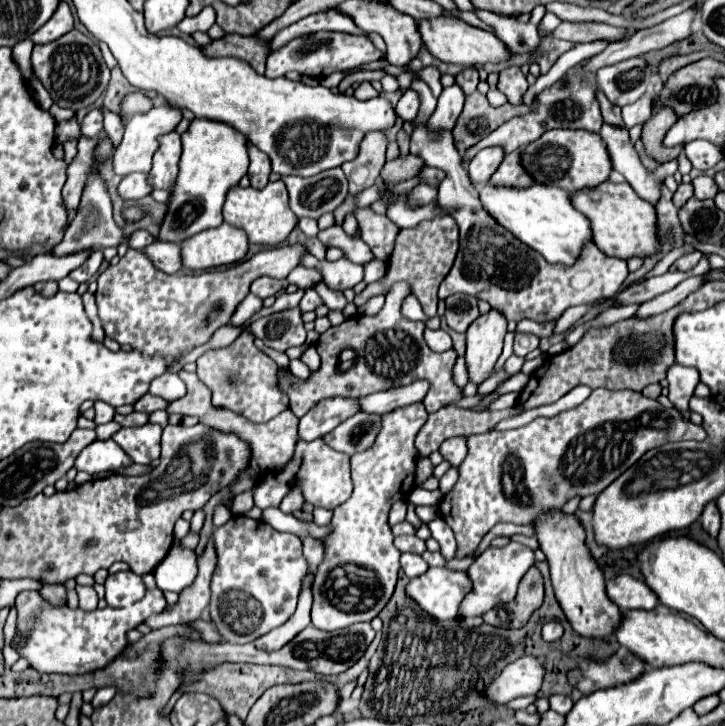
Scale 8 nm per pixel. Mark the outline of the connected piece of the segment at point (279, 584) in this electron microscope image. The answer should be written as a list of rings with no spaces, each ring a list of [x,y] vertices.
[[[232,516],[224,526],[216,528],[212,538],[218,562],[210,584],[210,618],[220,636],[232,644],[246,644],[284,624],[296,610],[300,580],[308,572],[300,552],[300,538],[244,516]]]

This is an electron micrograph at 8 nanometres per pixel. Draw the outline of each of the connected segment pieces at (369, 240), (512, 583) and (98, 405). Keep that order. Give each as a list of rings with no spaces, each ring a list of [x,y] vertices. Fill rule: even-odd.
[[[356,210],[354,216],[360,224],[362,240],[370,246],[372,254],[380,260],[388,260],[392,250],[394,250],[394,240],[396,240],[398,228],[382,214]]]
[[[510,542],[502,548],[486,548],[478,560],[468,568],[468,576],[472,580],[472,592],[464,598],[462,606],[460,606],[460,616],[462,618],[472,618],[472,616],[482,616],[484,612],[512,600],[512,596],[516,596],[516,588],[522,580],[522,576],[534,566],[534,550],[518,544],[518,542]]]
[[[94,402],[94,410],[96,410],[96,418],[94,422],[96,424],[104,424],[104,422],[110,422],[114,418],[114,408],[112,406],[106,406],[104,402]]]

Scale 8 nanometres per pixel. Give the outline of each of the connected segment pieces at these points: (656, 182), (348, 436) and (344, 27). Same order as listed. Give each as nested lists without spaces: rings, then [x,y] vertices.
[[[604,124],[600,136],[608,146],[614,170],[618,170],[626,178],[626,182],[636,190],[640,198],[656,206],[660,200],[660,186],[666,176],[672,176],[678,170],[678,160],[674,158],[670,162],[660,164],[654,170],[648,170],[640,162],[638,152],[630,142],[626,128],[612,128],[610,124]]]
[[[358,412],[344,420],[328,436],[324,436],[324,442],[334,450],[352,456],[368,450],[374,444],[380,432],[380,424],[382,424],[380,416],[368,416],[364,412]]]
[[[326,10],[326,12],[318,12],[312,16],[306,16],[304,20],[298,20],[296,24],[290,24],[288,28],[280,30],[274,38],[272,38],[272,50],[280,48],[280,44],[286,44],[288,40],[294,40],[296,36],[306,36],[318,30],[334,30],[334,32],[346,32],[346,34],[366,34],[364,30],[360,30],[354,20],[338,10]]]

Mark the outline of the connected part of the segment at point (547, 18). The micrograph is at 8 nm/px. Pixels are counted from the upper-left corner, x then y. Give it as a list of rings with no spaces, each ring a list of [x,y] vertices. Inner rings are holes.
[[[547,12],[539,23],[539,36],[541,39],[550,34],[559,26],[561,20],[553,13]]]

